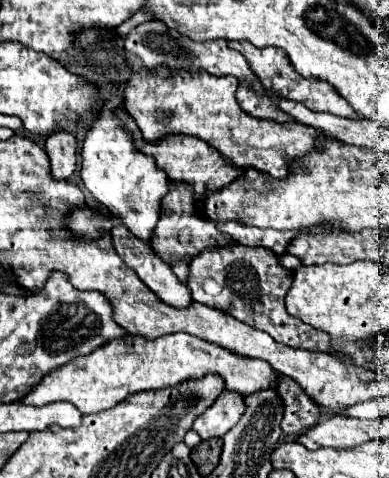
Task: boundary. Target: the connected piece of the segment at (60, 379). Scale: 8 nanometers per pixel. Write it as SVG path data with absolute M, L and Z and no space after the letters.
M172 333L154 341L140 335L124 335L86 357L78 357L72 363L54 369L22 399L22 403L46 405L52 401L70 401L82 413L98 413L114 407L130 393L174 387L182 381L200 379L204 375L222 377L224 391L234 391L242 397L258 393L260 389L276 389L280 385L280 377L268 361L232 353L216 343L208 343L188 333Z

